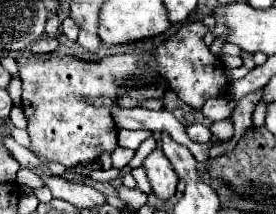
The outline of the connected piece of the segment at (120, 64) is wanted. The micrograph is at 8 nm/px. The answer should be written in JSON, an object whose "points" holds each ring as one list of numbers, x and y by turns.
{"points":[[193,21,193,23,179,27,179,31,175,35,171,35,167,41,159,43,153,49,133,49,133,51,127,51,123,55,105,57,99,63,85,63,85,61,73,59,73,57,57,57,57,55,17,57,19,77,23,81,23,103,21,103,21,107,23,107,27,123,29,123,27,133,31,137,31,151,35,155,43,155,51,161,57,161,67,169,71,169,79,163,85,163,85,161,95,161,105,151,115,151,117,149,117,127,113,127,111,111,107,107,93,107,89,103,83,103,81,97,103,97,103,95,107,95,107,97,117,99,121,93,121,85,129,77,135,79,135,75,143,73,145,69,153,69,151,75,163,77,169,83,169,89,175,91,179,95,179,99,193,109,201,109,201,105,207,99,227,97,229,87,231,87,231,79,227,77,227,71,225,71,221,57,213,55,209,51,209,47,203,43,205,33,207,33,207,27,201,21]]}

